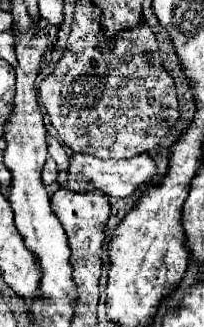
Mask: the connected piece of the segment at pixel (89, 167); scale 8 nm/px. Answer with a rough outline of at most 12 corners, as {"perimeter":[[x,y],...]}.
{"perimeter":[[143,153],[131,159],[71,155],[71,191],[127,197],[157,177]]}

